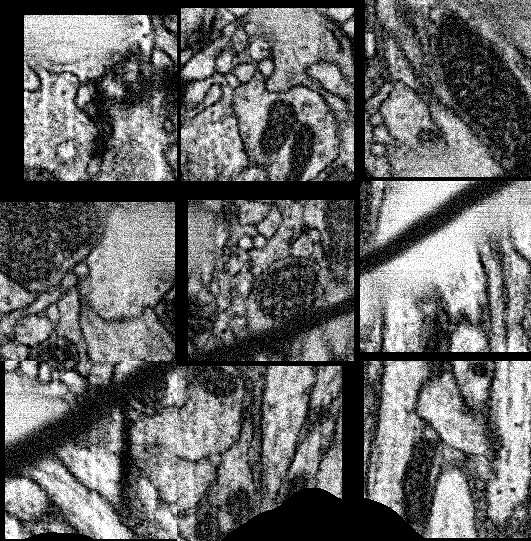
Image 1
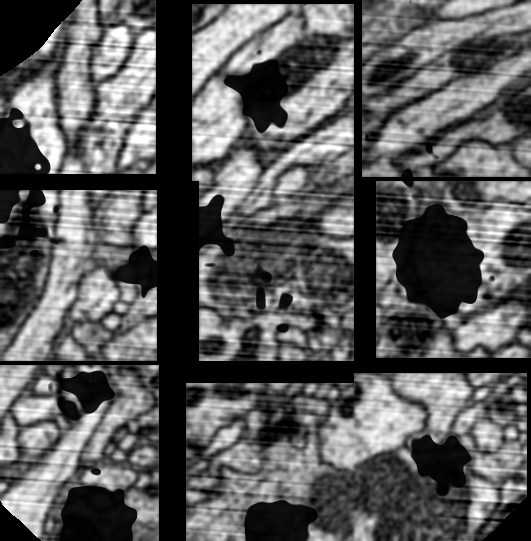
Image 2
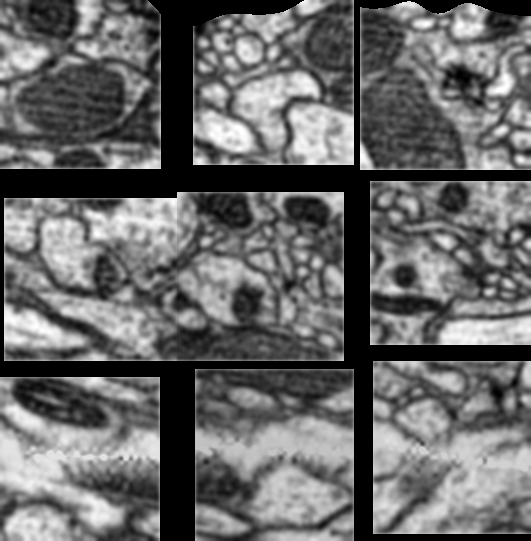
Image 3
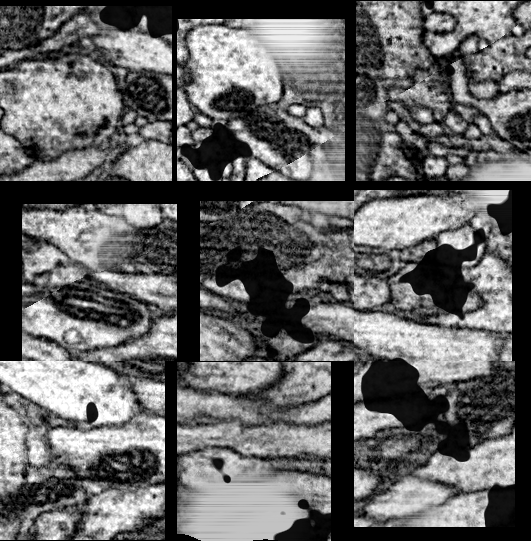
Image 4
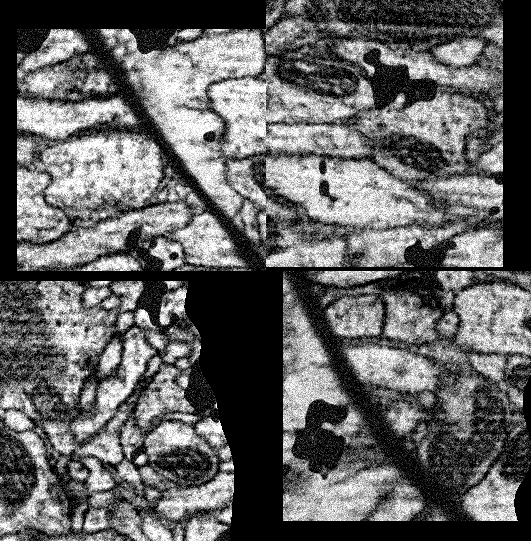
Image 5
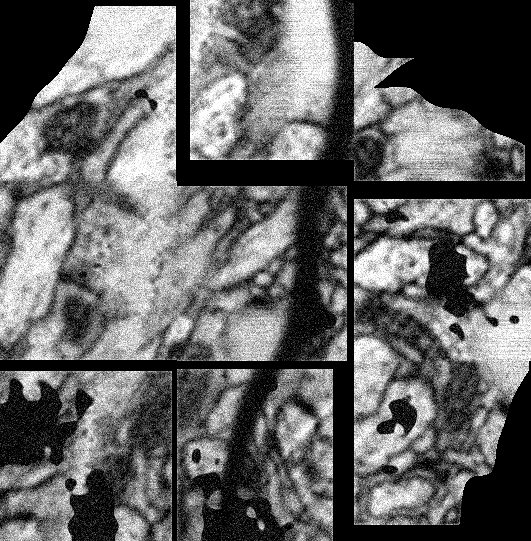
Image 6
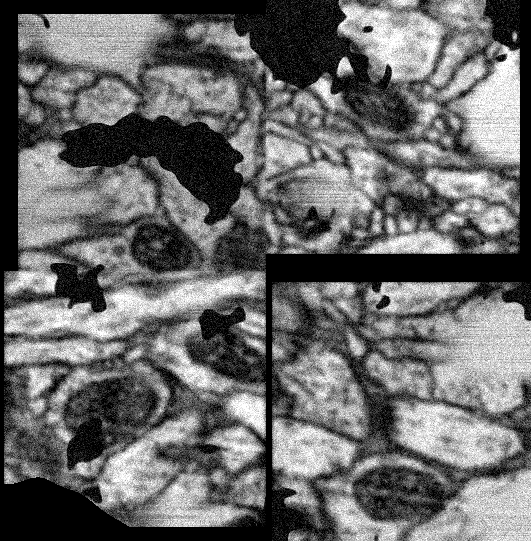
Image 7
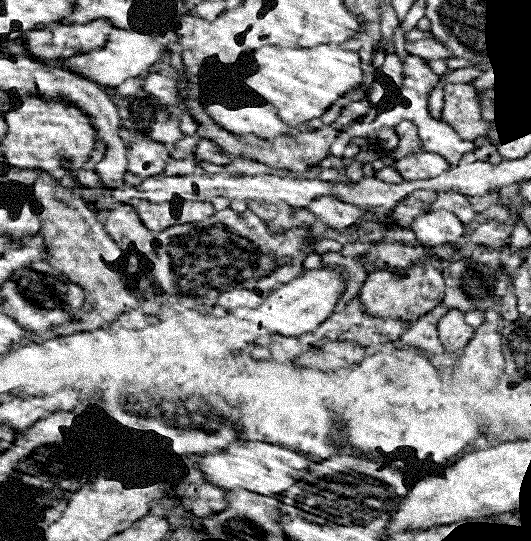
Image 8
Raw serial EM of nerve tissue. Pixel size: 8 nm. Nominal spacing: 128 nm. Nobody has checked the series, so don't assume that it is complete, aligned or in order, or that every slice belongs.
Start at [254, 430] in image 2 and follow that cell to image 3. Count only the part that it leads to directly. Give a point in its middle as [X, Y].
[448, 242]

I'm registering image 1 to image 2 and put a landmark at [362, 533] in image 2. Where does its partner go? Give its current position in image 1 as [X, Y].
[70, 165]

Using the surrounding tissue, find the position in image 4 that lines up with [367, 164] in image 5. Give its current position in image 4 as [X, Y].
[122, 376]

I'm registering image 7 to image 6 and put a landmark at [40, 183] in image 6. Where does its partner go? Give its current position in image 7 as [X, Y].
[316, 473]

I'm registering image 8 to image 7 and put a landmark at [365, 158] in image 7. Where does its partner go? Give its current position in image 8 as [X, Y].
[262, 202]

